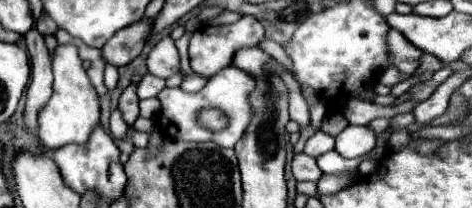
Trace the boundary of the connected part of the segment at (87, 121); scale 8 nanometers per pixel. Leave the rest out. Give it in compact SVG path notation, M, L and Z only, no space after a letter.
M59 45L55 55L53 55L53 97L49 103L39 111L39 137L43 145L51 151L77 143L85 145L91 129L99 125L99 115L101 115L101 105L99 105L99 95L93 89L81 59L77 55L77 49L73 45Z

